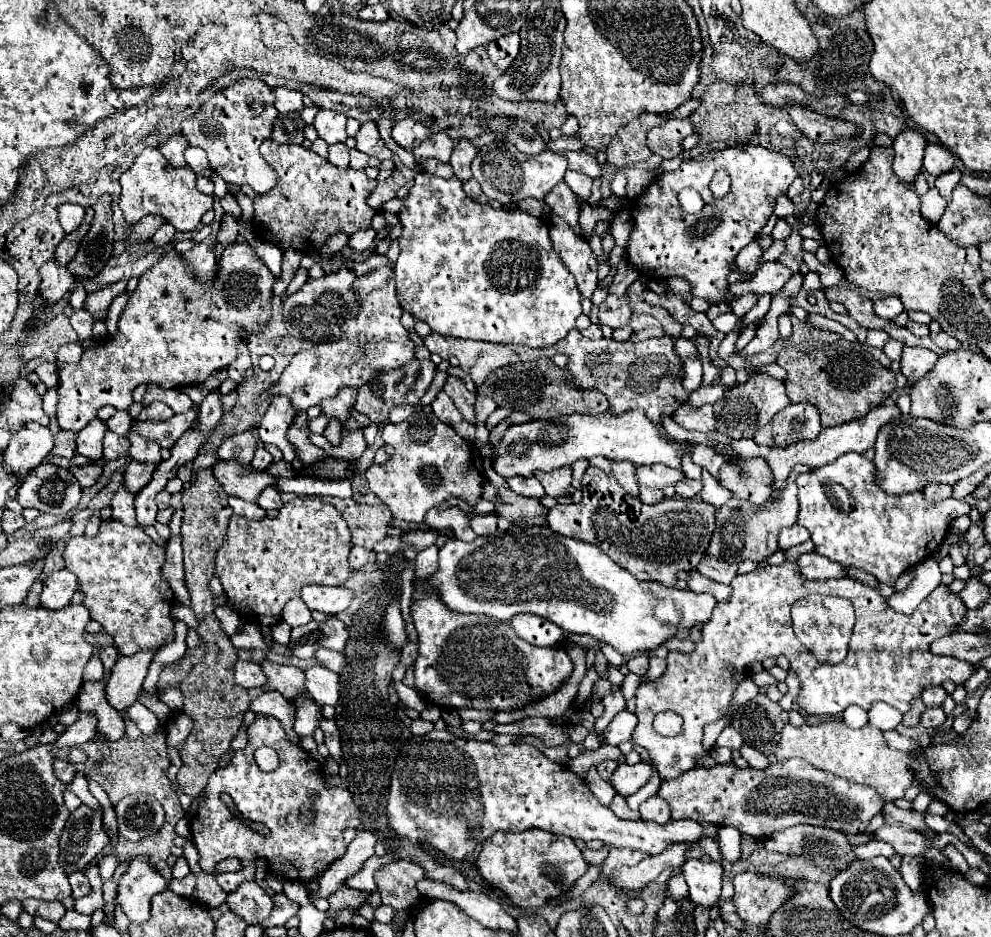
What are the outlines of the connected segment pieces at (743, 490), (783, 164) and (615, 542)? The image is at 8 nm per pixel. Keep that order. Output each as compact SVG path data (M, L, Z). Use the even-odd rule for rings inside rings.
M746 459L744 469L748 469L748 477L740 477L732 465L722 465L718 471L718 483L728 489L736 499L744 499L752 505L764 505L768 501L768 489L770 489L770 477L768 465L760 459Z
M736 145L736 147L728 147L728 149L720 149L720 151L704 151L704 153L700 153L698 157L682 163L676 171L672 171L672 173L662 173L662 175L646 189L646 193L640 195L640 197L634 201L634 207L632 207L632 211L630 211L630 215L632 215L632 231L630 231L630 239L628 239L628 245L626 245L626 257L628 257L628 261L640 271L640 275L644 275L644 277L648 277L648 279L650 279L650 277L652 277L652 279L668 279L668 277L688 279L688 281L692 283L692 291L690 291L692 297L706 299L708 303L718 303L720 299L724 299L726 289L728 289L726 277L730 275L730 269L726 269L726 263L732 263L732 261L736 259L738 251L740 251L742 247L746 247L748 243L752 243L752 239L762 231L762 227L766 225L768 217L772 215L776 197L784 195L784 193L788 191L788 185L790 185L796 177L798 177L798 173L796 173L796 169L794 169L794 165L792 165L790 159L774 159L774 153L772 153L772 151L768 151L768 149L764 149L764 147L758 147L758 145ZM718 169L726 169L728 175L732 177L730 193L724 195L722 199L712 197L712 193L710 193L710 189L708 189L708 185L710 185L710 181L712 181L712 175L714 175L714 171L718 171Z
M588 467L582 477L582 503L580 505L556 505L548 511L548 525L554 529L554 533L560 533L570 539L580 539L592 545L598 545L614 563L618 563L622 569L632 573L640 581L656 581L666 587L676 585L676 573L678 571L692 571L704 557L710 537L714 533L714 513L716 507L698 499L676 499L666 497L660 503L646 505L636 495L628 495L614 477L604 473L598 467Z

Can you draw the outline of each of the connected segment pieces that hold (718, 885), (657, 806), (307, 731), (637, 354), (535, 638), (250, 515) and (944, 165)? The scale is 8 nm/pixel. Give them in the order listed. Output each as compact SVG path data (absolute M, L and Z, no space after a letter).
M688 859L684 863L684 879L690 887L690 899L696 905L712 907L720 897L722 889L722 865L716 861L704 863L698 859Z
M648 797L642 805L640 805L640 817L644 821L654 821L654 823L668 823L670 821L670 813L668 813L668 805L664 805L664 801L660 801L660 797Z
M304 695L296 697L294 701L296 705L296 721L294 721L294 731L304 737L304 735L312 735L314 729L318 727L320 723L320 717L322 717L322 709L316 701L312 699L304 699Z
M572 329L564 341L558 341L554 349L568 355L566 381L576 389L598 389L608 397L610 413L618 415L630 409L640 409L658 427L660 437L668 437L662 427L662 417L672 415L686 399L682 383L672 379L676 369L680 369L680 357L674 353L674 339L660 337L648 339L644 343L614 341L614 339L586 339L578 329Z
M520 613L520 615L514 615L510 623L520 637L528 639L534 645L550 647L562 641L562 629L544 617L538 617L532 613Z
M230 497L228 503L230 503L230 507L234 509L236 515L242 515L246 519L262 521L266 517L266 511L262 507L258 507L256 503L250 503L250 501L244 501L244 499L238 499L238 497Z
M928 143L924 149L924 169L930 175L938 177L938 175L954 169L954 155L938 143Z

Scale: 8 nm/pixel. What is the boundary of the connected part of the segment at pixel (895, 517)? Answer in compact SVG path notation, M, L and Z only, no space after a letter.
M846 453L830 465L800 473L796 477L796 485L798 485L798 501L800 501L798 525L810 531L812 541L816 545L816 553L828 557L830 561L842 563L844 567L848 565L862 567L864 571L872 573L880 583L886 585L894 585L900 573L918 565L920 561L924 561L924 557L932 557L936 553L950 527L950 517L970 515L970 511L974 509L970 503L956 501L952 497L940 503L930 503L922 495L922 491L906 493L906 495L884 493L874 483L872 461L868 461L860 453Z

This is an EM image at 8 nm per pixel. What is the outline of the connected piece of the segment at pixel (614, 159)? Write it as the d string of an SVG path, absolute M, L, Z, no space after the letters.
M644 113L640 115L636 121L628 123L624 129L620 129L620 133L610 141L608 149L606 149L606 161L618 169L638 163L638 161L646 161L652 153L646 145L646 133L660 125L664 119L660 115L654 113Z

